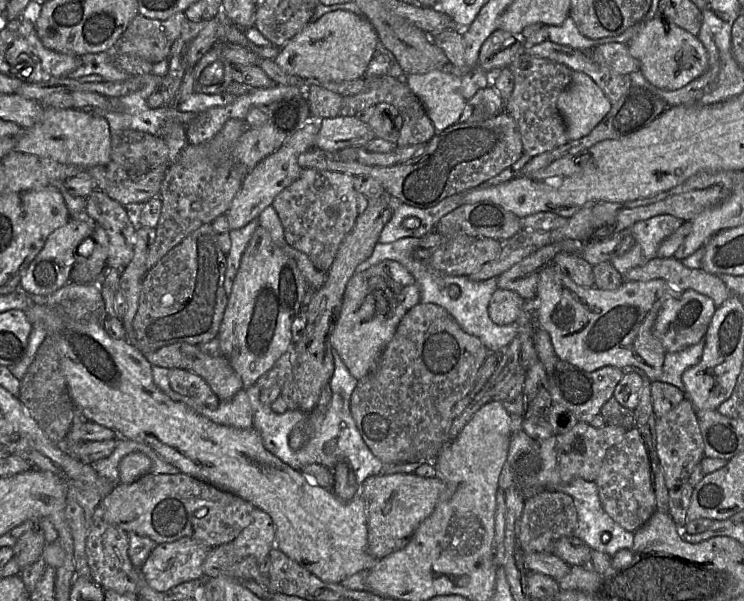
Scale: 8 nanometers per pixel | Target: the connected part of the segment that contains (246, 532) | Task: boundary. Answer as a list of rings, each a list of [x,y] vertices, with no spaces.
[[[254,510],[253,521],[232,541],[238,555],[253,556],[260,568],[265,558],[275,548],[275,525],[263,510]]]

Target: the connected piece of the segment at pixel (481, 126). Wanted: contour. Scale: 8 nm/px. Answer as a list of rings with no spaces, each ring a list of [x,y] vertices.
[[[503,110],[496,116],[479,122],[457,122],[436,133],[423,151],[393,166],[369,166],[355,161],[342,161],[336,152],[313,147],[298,157],[299,166],[343,172],[351,176],[370,176],[378,180],[385,192],[401,203],[430,208],[443,199],[477,188],[510,167],[523,154],[522,142],[514,119]]]

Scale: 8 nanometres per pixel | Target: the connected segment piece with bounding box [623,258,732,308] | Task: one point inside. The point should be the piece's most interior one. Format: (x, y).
(672, 271)

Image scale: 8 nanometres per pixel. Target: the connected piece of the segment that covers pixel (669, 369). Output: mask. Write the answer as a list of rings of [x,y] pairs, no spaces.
[[[702,339],[697,344],[689,346],[682,351],[666,353],[662,374],[657,381],[674,385],[684,391],[682,375],[686,370],[698,364],[703,350],[704,340]]]

